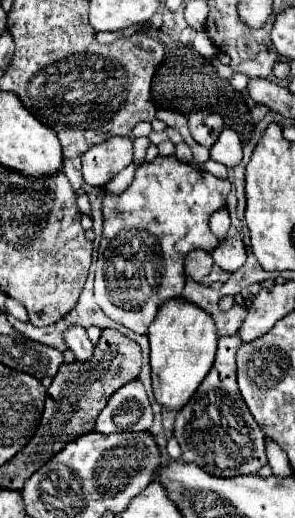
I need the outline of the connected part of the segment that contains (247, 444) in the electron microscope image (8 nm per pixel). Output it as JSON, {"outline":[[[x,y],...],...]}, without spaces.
{"outline":[[[237,336],[219,338],[215,364],[195,390],[193,398],[179,410],[175,420],[175,438],[183,448],[181,460],[195,462],[213,476],[257,474],[267,464],[265,434],[249,414],[235,382],[235,352],[241,346]]]}

